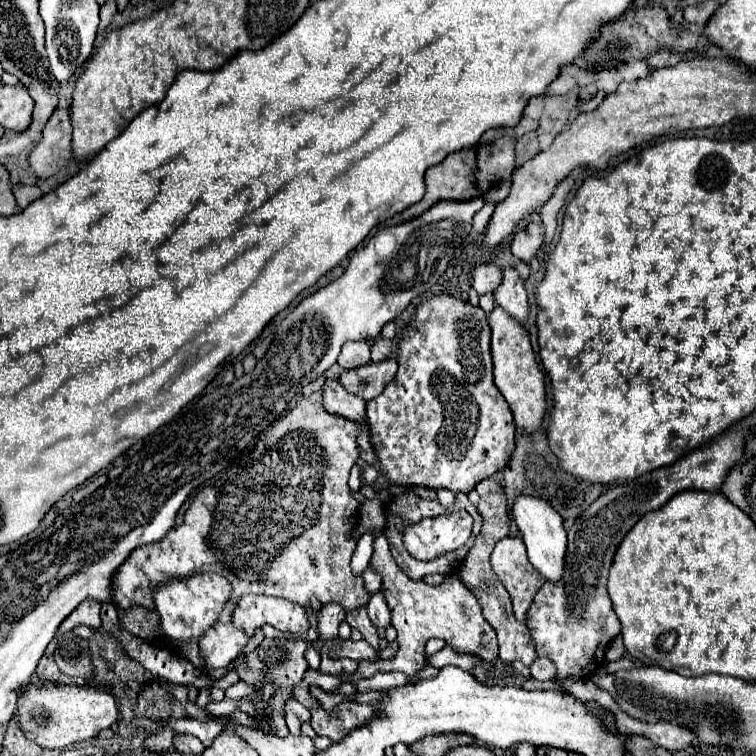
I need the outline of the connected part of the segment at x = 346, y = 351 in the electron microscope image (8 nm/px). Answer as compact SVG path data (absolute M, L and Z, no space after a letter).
M346 342L342 352L340 352L340 358L338 358L338 364L342 368L358 368L362 364L368 364L370 360L370 344L368 342Z

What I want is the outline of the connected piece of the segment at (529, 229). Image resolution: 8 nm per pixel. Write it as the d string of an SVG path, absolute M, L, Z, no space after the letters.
M528 222L526 228L518 230L512 236L512 254L524 262L530 262L530 258L536 254L544 240L544 226L536 222Z

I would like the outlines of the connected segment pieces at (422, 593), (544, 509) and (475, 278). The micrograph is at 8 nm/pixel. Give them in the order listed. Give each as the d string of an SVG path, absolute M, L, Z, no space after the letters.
M378 534L374 540L374 554L372 554L370 566L382 578L382 592L392 614L392 626L396 628L398 652L390 660L381 658L378 658L378 662L362 660L358 670L354 672L356 680L370 678L376 672L390 672L390 670L400 670L406 676L414 678L416 672L420 672L422 666L426 664L424 646L430 638L444 638L454 652L474 654L490 664L496 664L498 642L496 642L494 628L484 620L480 604L476 602L476 596L472 594L472 590L468 590L456 574L446 576L440 586L428 586L426 582L410 580L394 562L384 534Z
M520 496L514 504L512 514L518 524L518 530L522 532L532 566L548 582L560 582L562 574L564 574L564 558L566 558L566 530L562 526L560 514L556 510L552 510L552 506L546 500L532 498L532 496Z
M476 264L470 270L470 274L472 274L472 288L478 294L494 292L502 278L502 270L496 264Z

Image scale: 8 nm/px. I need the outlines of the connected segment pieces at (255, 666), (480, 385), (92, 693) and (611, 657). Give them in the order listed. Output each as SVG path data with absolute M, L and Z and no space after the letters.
M264 638L262 644L250 652L248 656L242 656L236 660L236 672L240 674L240 680L244 682L252 682L252 684L258 684L258 690L256 694L252 694L248 700L256 700L260 696L260 690L262 690L262 682L274 682L278 686L278 692L270 698L268 704L272 704L274 712L272 712L272 718L266 716L266 710L260 712L256 718L254 718L254 724L258 728L270 728L266 732L270 734L276 734L276 736L286 736L288 734L288 726L284 722L284 702L286 698L292 698L292 686L298 684L304 676L304 672L308 670L308 664L304 660L304 652L308 648L308 642L306 640L284 640L284 638Z
M448 292L430 296L408 322L396 348L396 360L398 372L394 380L380 396L366 402L366 420L382 476L400 486L446 488L454 494L468 494L480 480L490 478L508 464L514 452L514 418L492 380L490 326L482 308Z
M34 680L30 682L18 696L16 714L18 726L24 736L46 750L62 750L70 744L84 742L86 738L94 738L100 730L110 728L118 722L118 702L116 698L98 686L72 686L62 682Z
M616 636L612 642L610 642L610 648L606 652L606 660L608 662L614 662L614 660L620 660L624 656L624 644L622 644L622 638Z

